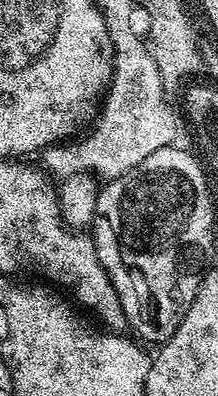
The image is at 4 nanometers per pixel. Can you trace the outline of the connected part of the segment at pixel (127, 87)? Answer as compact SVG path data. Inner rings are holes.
M137 41L116 42L113 77L95 124L80 139L72 143L58 143L44 150L44 168L54 178L64 179L76 173L92 173L98 179L121 177L143 163L147 155L174 144L177 117L165 98L167 90L159 79L153 54L142 42L141 45Z

